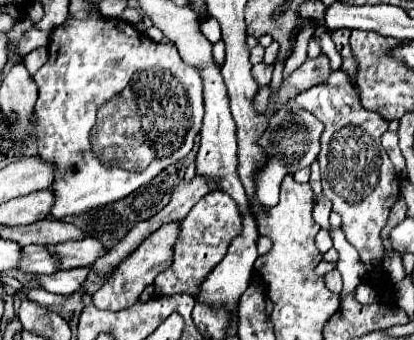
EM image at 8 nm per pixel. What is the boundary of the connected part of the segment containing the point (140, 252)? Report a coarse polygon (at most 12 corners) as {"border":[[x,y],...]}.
{"border":[[181,221],[165,223],[93,295],[99,309],[137,303],[173,263]]}

